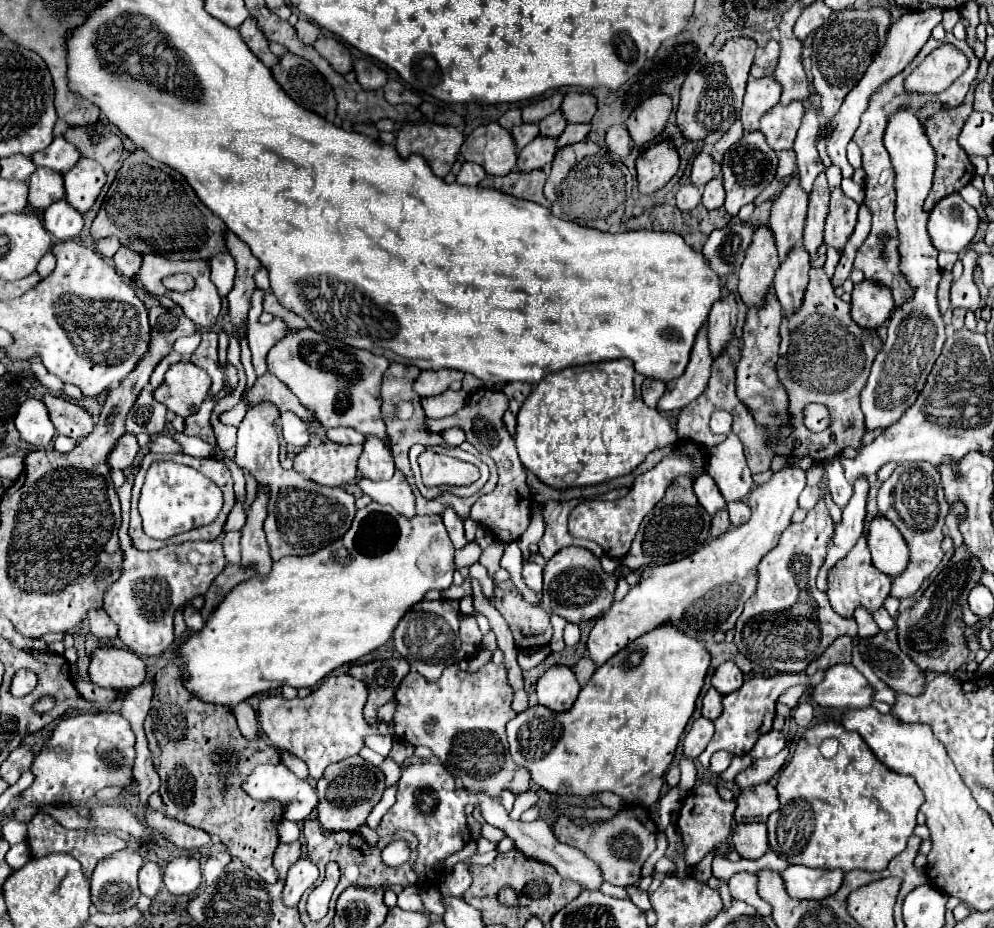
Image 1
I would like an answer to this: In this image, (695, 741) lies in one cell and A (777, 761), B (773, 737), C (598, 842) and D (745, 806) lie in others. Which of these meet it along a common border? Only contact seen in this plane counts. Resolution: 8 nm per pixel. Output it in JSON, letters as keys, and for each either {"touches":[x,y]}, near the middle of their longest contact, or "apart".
{"A":"apart","B":"apart","C":"apart","D":"apart"}

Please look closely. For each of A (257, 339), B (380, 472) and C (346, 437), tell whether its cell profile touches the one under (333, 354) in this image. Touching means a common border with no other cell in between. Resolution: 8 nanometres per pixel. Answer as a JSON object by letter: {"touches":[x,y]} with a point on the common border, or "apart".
{"A":{"touches":[272,347]},"B":{"touches":[377,438]},"C":{"touches":[348,427]}}

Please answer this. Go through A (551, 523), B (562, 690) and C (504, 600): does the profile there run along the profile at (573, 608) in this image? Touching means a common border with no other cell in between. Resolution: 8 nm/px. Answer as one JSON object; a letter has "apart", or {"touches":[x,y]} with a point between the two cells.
{"A":{"touches":[576,546]},"B":"apart","C":{"touches":[546,608]}}

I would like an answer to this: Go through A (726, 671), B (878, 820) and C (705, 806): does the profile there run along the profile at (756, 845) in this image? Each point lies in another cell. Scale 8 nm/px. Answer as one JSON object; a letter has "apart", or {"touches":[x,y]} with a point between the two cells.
{"A":"apart","B":{"touches":[767,835]},"C":{"touches":[729,836]}}

